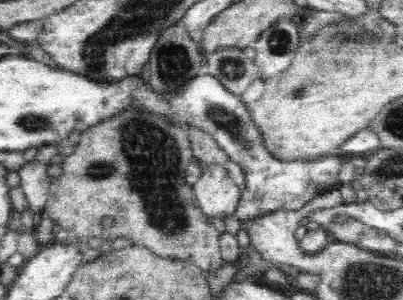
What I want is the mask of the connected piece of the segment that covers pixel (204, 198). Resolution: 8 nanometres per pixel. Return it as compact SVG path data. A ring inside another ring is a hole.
M220 162L202 172L202 177L193 186L193 193L195 205L210 221L218 218L225 220L225 218L234 216L241 197L240 189L230 180L230 177L226 174L225 167Z

